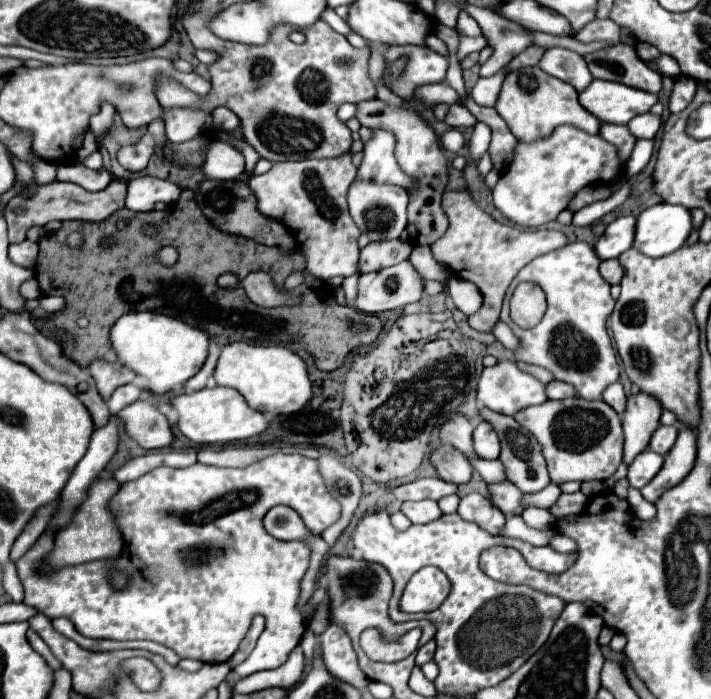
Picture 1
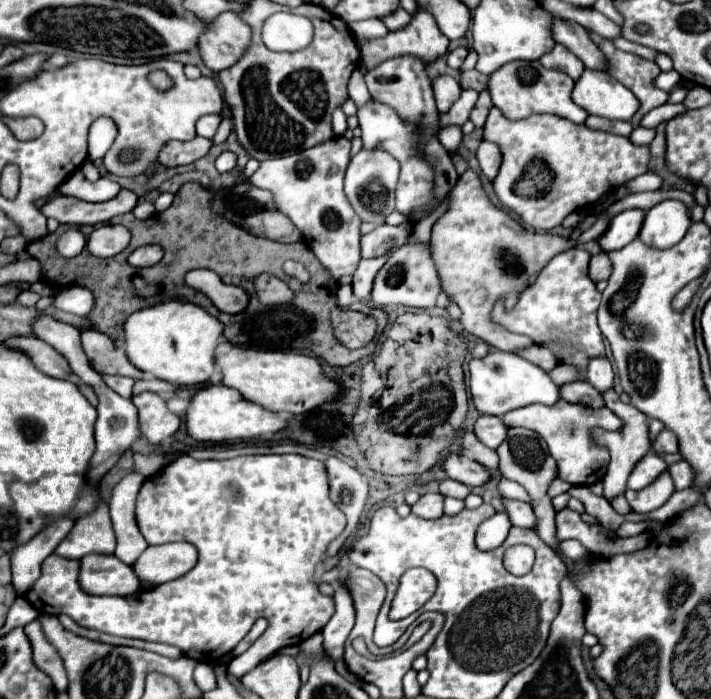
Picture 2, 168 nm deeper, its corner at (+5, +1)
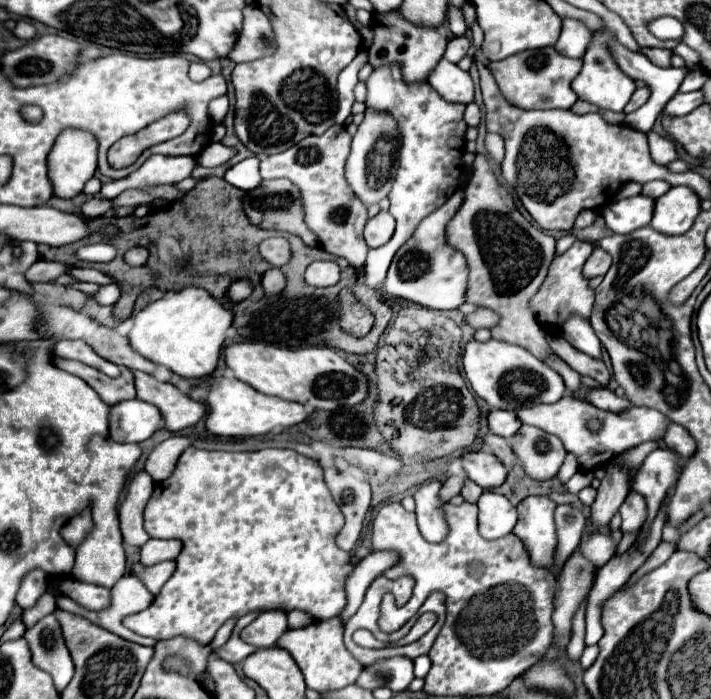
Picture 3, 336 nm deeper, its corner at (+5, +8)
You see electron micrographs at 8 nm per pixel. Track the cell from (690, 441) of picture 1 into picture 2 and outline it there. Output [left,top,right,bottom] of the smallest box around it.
[626,469,674,513]

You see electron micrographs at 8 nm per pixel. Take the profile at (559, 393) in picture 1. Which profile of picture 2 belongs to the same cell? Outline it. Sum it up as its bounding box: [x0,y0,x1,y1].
[560,381,602,407]

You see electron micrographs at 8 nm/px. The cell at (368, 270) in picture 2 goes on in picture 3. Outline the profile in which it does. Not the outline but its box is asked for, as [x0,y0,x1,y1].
[366,64,466,288]

